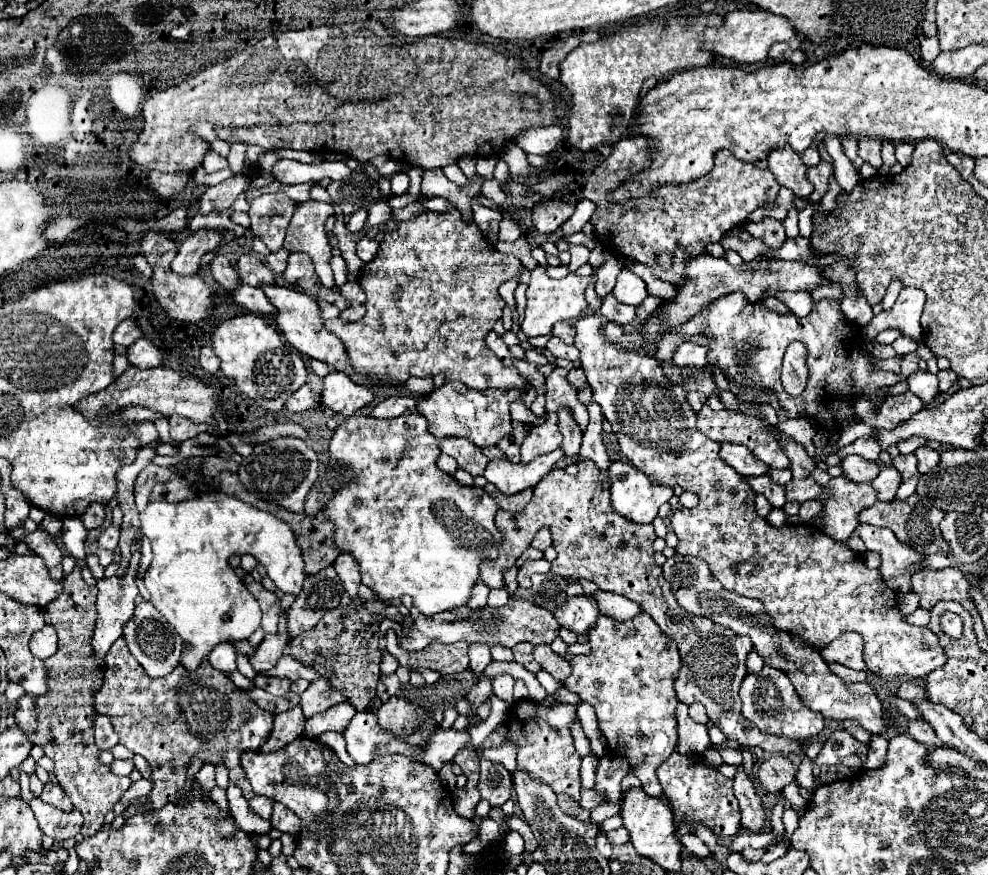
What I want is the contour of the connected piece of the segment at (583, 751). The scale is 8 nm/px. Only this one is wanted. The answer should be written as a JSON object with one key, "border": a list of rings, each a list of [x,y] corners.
{"border":[[[575,722],[575,724],[573,724],[573,738],[575,738],[575,748],[577,748],[577,752],[579,752],[579,756],[581,756],[581,758],[585,758],[585,756],[591,756],[591,754],[593,754],[593,752],[591,752],[589,738],[583,734],[583,730],[581,730],[579,722]]]}

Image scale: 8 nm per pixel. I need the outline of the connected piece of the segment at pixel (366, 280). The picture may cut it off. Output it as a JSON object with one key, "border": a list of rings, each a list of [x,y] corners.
{"border":[[[451,204],[445,214],[425,212],[413,220],[399,222],[399,228],[393,230],[393,238],[385,234],[379,254],[363,266],[363,276],[359,280],[367,296],[365,318],[353,324],[334,318],[325,321],[324,326],[341,338],[353,372],[367,376],[379,386],[401,386],[411,376],[435,378],[439,374],[443,374],[445,380],[457,380],[475,390],[485,390],[487,386],[525,386],[527,380],[519,376],[515,368],[505,368],[485,344],[485,336],[493,330],[495,320],[501,318],[501,310],[505,308],[497,288],[505,280],[511,280],[519,268],[521,262],[515,256],[499,254],[477,224],[465,224]]]}

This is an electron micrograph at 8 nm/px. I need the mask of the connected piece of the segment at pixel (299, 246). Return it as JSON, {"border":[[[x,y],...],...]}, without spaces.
{"border":[[[307,200],[295,204],[295,212],[291,216],[291,224],[287,228],[287,236],[283,248],[287,252],[305,252],[311,256],[315,272],[319,276],[321,286],[333,288],[333,272],[329,266],[331,246],[325,234],[325,220],[333,214],[331,204]]]}

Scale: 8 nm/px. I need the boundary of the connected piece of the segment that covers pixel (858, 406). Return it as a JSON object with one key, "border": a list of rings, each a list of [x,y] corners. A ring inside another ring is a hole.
{"border":[[[897,394],[897,396],[887,396],[879,406],[875,406],[873,400],[869,398],[853,398],[853,408],[857,410],[857,418],[863,424],[869,424],[873,428],[885,428],[891,430],[899,422],[909,420],[913,414],[925,408],[925,402],[917,398],[915,394]]]}

